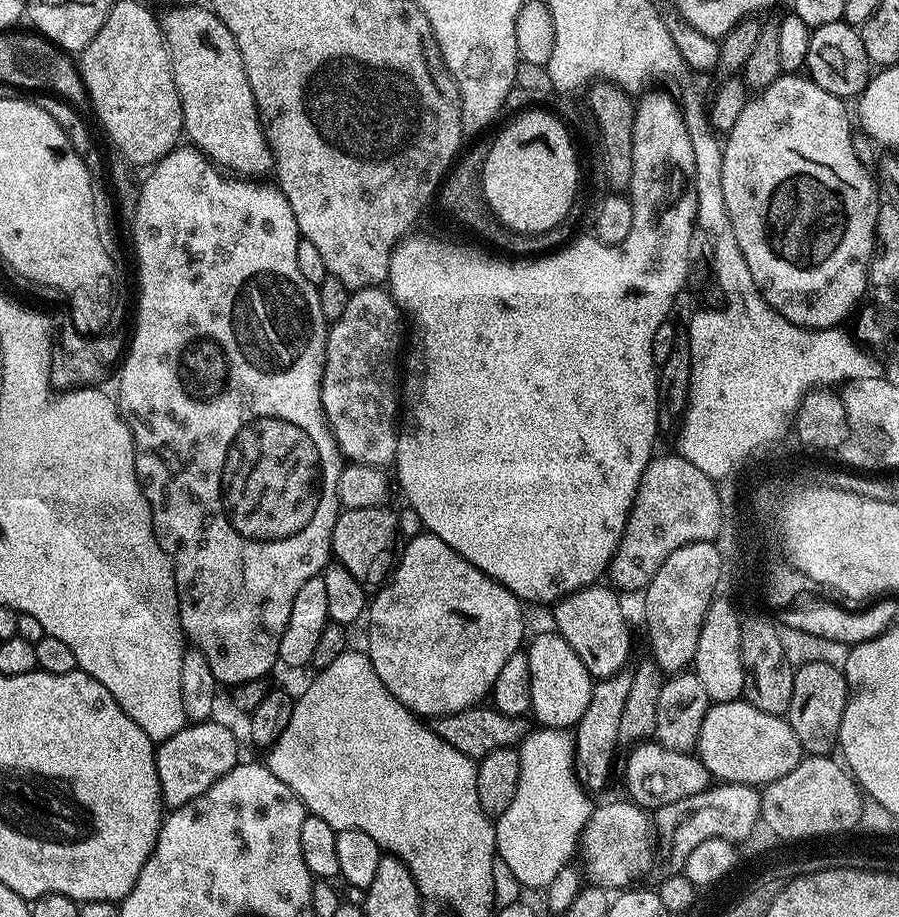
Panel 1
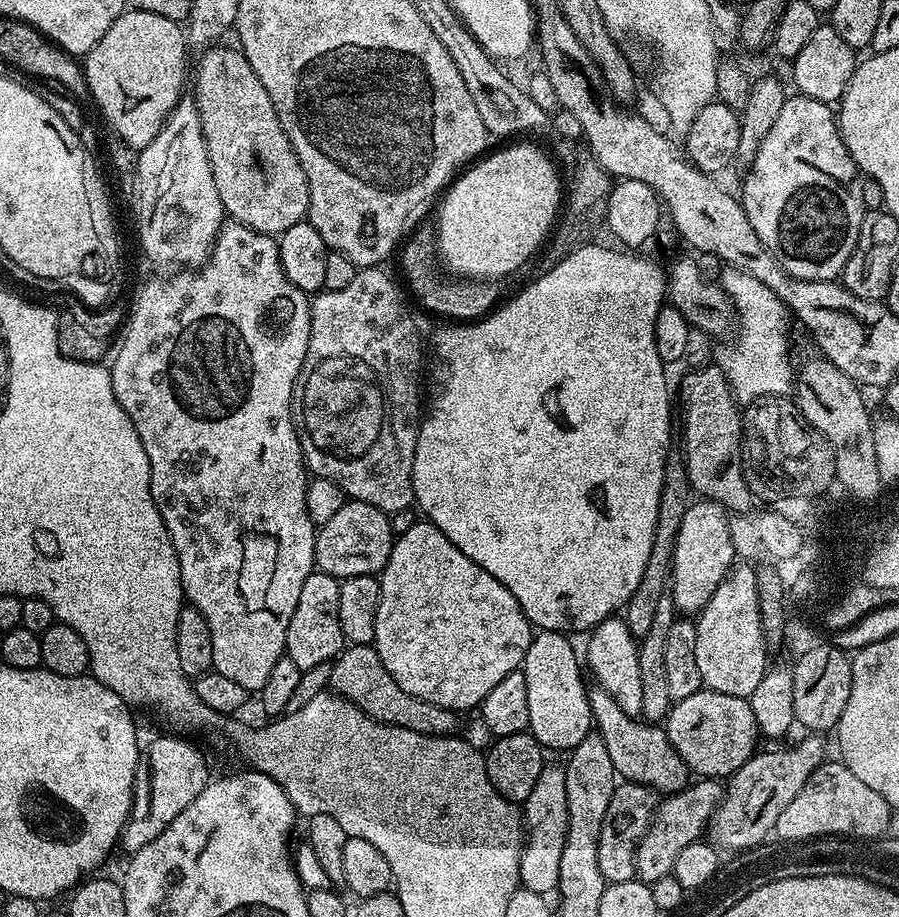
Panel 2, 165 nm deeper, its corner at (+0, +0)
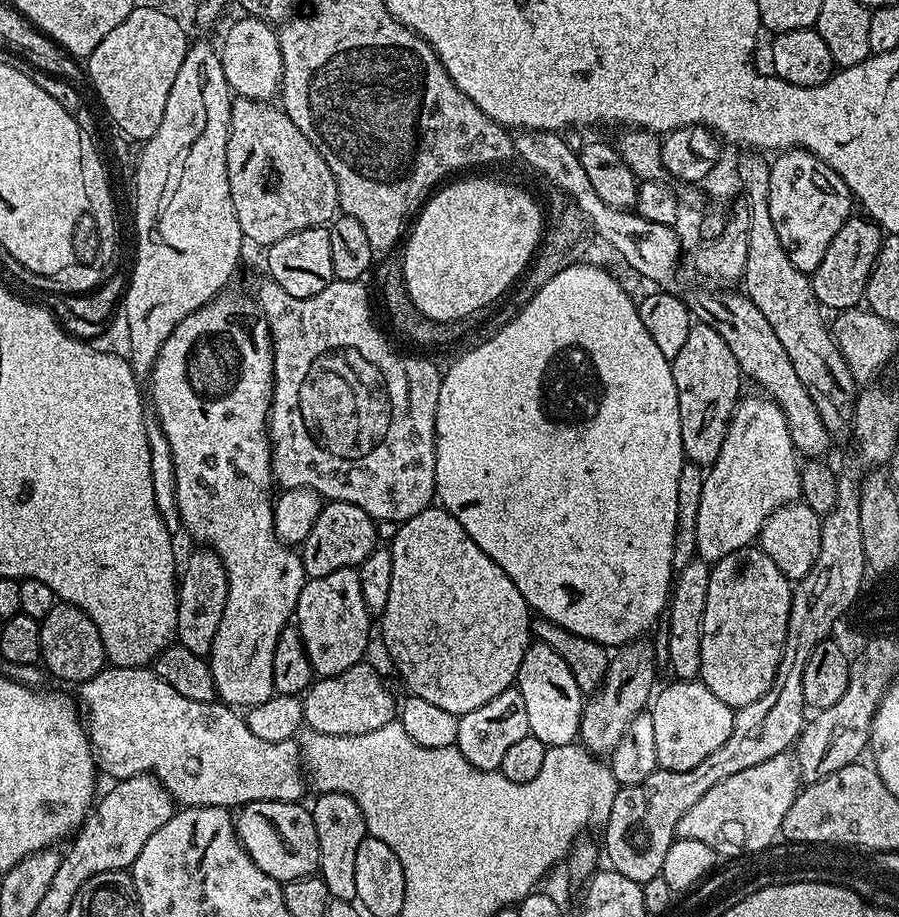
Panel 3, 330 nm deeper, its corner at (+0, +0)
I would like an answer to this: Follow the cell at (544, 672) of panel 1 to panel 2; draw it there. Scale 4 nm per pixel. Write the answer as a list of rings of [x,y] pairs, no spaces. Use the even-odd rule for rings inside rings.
[[[537,631],[526,650],[522,665],[526,678],[526,702],[530,705],[527,731],[531,732],[545,750],[574,749],[594,728],[592,707],[588,701],[589,685],[584,684],[582,660],[581,657],[580,660],[576,657],[576,652],[568,640],[571,639],[562,632]]]

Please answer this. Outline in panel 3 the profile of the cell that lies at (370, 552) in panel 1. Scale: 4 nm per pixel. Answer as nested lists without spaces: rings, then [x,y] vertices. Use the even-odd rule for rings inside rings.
[[[337,500],[325,503],[318,514],[318,522],[314,522],[314,530],[310,530],[299,549],[305,577],[322,578],[326,574],[334,574],[334,570],[359,566],[378,546],[375,526],[376,521],[362,510],[362,506]]]

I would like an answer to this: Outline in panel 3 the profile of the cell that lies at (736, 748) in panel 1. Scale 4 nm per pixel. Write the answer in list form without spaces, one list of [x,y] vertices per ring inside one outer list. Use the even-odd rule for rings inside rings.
[[[673,679],[664,689],[655,693],[650,704],[650,715],[654,722],[654,747],[658,754],[656,759],[660,768],[671,772],[694,770],[698,762],[710,758],[730,738],[734,726],[734,709],[726,706],[722,698],[714,694],[704,681]]]

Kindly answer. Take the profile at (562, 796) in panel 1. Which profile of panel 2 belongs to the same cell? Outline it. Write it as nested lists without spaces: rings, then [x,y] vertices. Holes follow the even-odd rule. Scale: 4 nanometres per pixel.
[[[547,765],[538,776],[537,785],[530,797],[522,804],[526,843],[523,858],[519,860],[521,887],[545,896],[559,887],[562,849],[565,846],[566,830],[569,828],[569,811],[566,808],[565,774],[561,767]]]

